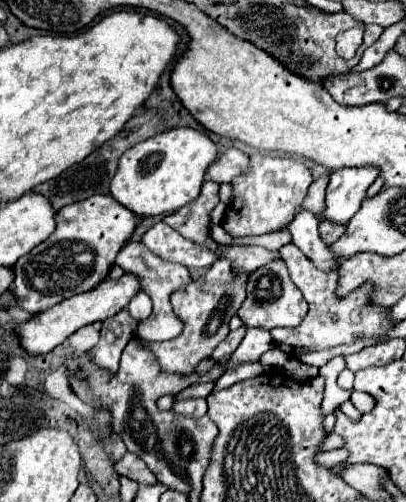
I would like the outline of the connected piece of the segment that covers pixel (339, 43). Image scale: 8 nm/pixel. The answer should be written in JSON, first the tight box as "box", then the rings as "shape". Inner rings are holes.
{"box":[336,22,362,60],"shape":[[[360,22],[360,26],[350,28],[346,32],[340,32],[336,36],[336,52],[346,60],[356,54],[360,44],[362,44],[362,22]]]}

